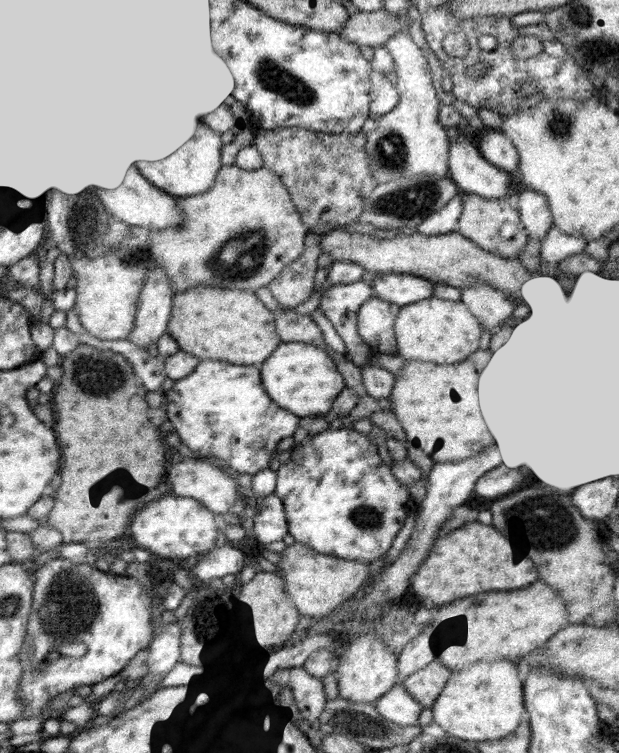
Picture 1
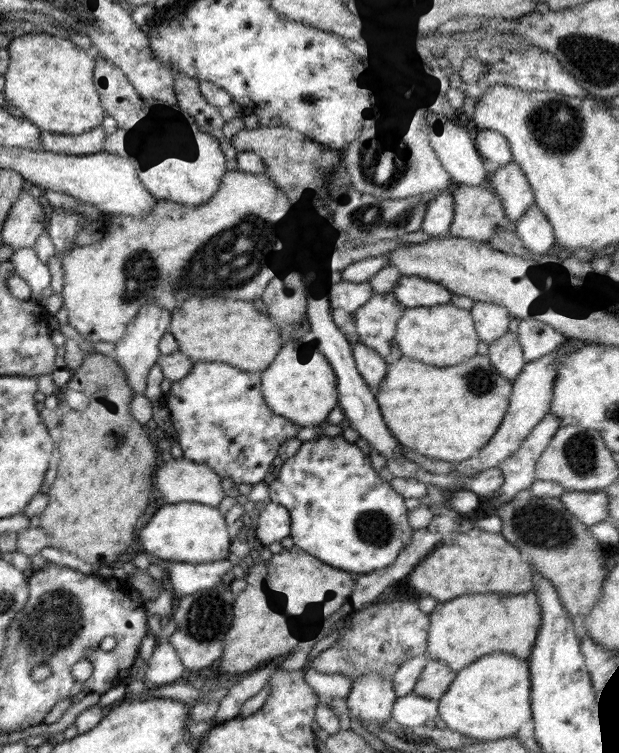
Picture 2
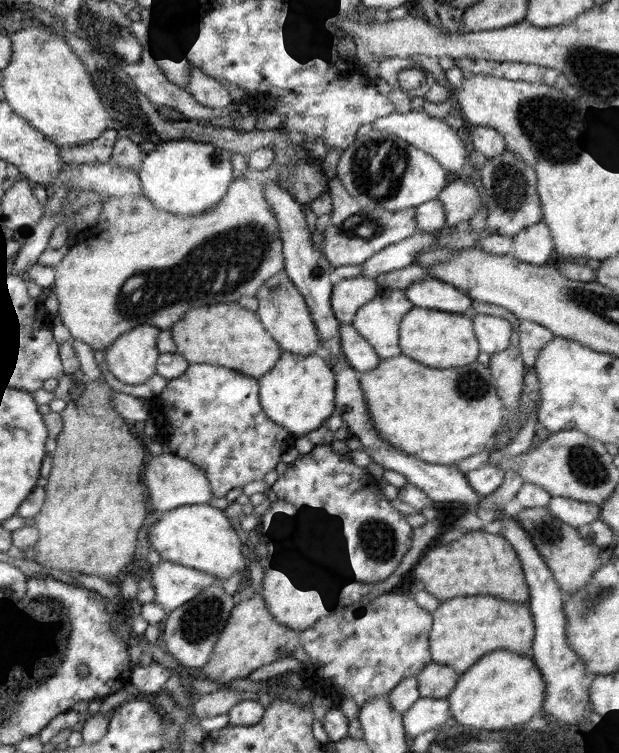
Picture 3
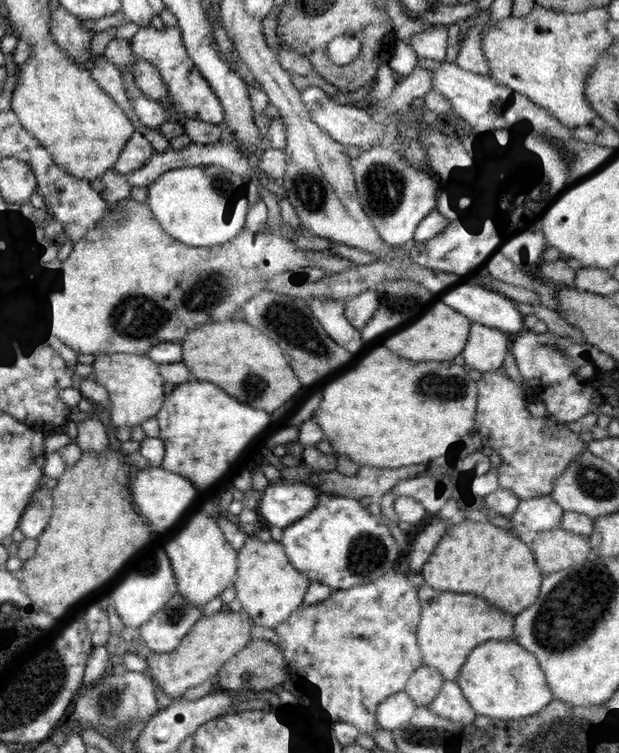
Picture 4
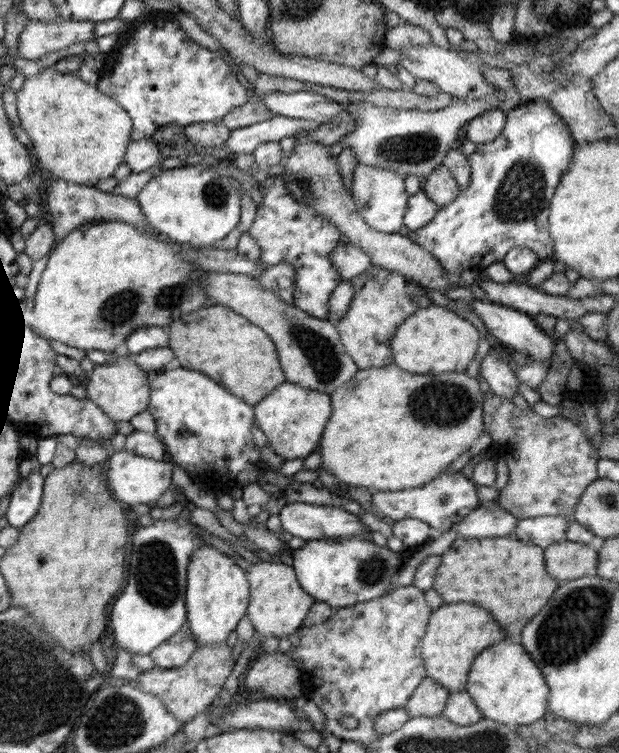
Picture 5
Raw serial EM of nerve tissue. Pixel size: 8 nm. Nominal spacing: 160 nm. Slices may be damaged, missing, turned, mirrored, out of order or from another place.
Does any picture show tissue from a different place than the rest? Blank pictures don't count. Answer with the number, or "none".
none

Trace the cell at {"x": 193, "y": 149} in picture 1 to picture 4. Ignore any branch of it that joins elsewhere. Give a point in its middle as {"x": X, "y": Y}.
{"x": 203, "y": 206}

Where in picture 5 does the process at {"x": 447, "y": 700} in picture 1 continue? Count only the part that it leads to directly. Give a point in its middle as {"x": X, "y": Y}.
{"x": 507, "y": 686}

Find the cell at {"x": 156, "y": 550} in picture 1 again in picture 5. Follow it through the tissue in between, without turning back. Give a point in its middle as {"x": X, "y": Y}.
{"x": 217, "y": 589}

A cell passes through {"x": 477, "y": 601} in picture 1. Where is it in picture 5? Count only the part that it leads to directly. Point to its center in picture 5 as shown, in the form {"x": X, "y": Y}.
{"x": 457, "y": 632}

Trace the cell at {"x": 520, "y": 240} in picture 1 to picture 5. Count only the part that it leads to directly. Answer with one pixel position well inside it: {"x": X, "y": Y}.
{"x": 441, "y": 187}

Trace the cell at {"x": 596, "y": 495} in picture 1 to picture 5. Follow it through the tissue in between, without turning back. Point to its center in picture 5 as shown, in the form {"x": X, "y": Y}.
{"x": 544, "y": 531}

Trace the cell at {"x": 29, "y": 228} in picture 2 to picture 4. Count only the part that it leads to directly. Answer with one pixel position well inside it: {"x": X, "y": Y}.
{"x": 16, "y": 182}

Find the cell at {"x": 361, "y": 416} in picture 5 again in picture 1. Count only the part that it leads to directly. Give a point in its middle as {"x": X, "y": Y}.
{"x": 452, "y": 412}

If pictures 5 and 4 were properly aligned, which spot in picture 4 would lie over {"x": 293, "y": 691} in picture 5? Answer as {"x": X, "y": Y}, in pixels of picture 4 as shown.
{"x": 283, "y": 679}

